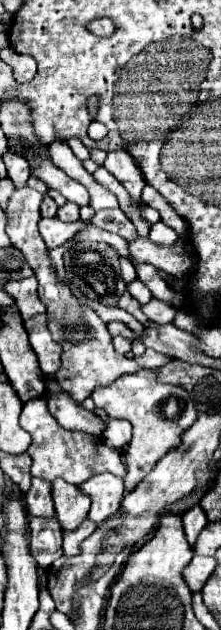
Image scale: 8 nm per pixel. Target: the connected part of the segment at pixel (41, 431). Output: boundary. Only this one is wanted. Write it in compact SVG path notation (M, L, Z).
M35 399L35 403L23 405L21 427L33 437L33 443L27 449L29 457L33 459L33 467L31 467L33 477L41 477L47 481L63 477L67 483L73 483L73 485L81 485L83 481L87 481L91 475L97 475L97 473L113 473L113 475L125 477L125 465L119 451L107 447L103 439L93 437L89 433L63 429L49 413L45 399Z

